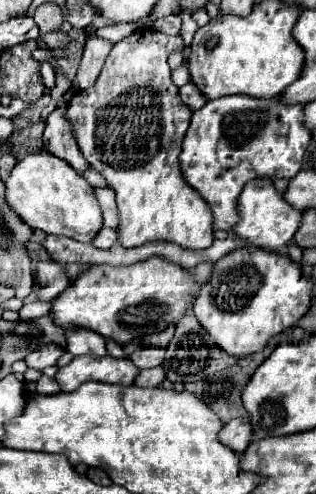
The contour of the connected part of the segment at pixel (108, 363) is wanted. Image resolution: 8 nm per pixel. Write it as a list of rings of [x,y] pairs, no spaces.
[[[74,357],[68,365],[60,367],[56,381],[64,393],[78,389],[86,381],[100,381],[110,385],[132,385],[138,375],[138,367],[128,359],[106,357]]]

